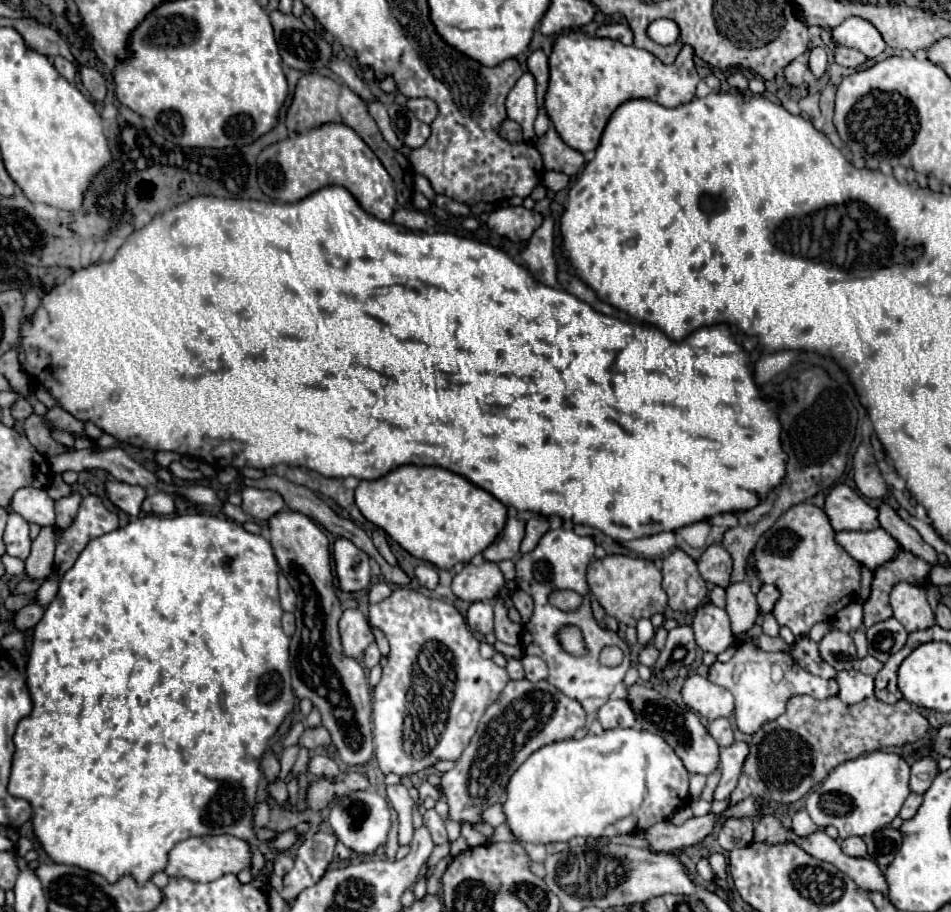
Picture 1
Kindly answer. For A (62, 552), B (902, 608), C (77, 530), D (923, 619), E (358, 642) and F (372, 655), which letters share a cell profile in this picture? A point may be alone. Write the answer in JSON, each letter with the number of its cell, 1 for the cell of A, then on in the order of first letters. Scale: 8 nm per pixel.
{"A":1,"B":2,"C":1,"D":2,"E":3,"F":4}

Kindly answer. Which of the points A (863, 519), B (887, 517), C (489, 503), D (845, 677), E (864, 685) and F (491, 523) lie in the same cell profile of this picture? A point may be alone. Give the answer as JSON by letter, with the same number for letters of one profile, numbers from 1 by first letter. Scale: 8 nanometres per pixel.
{"A":1,"B":2,"C":3,"D":4,"E":4,"F":3}

